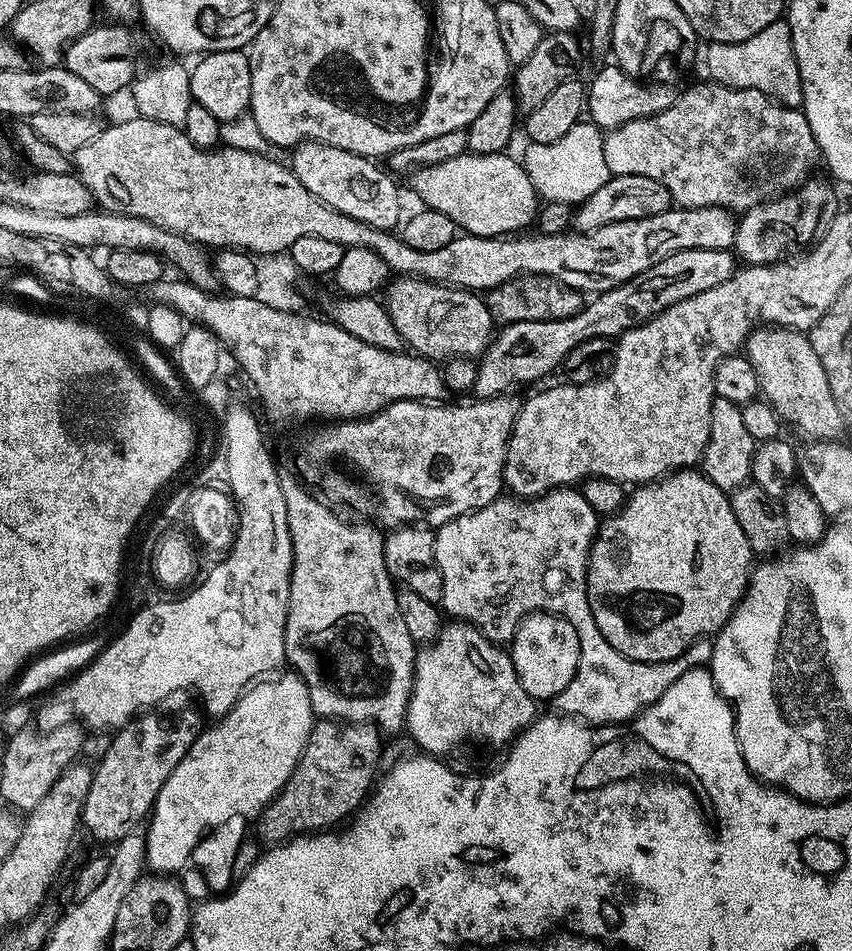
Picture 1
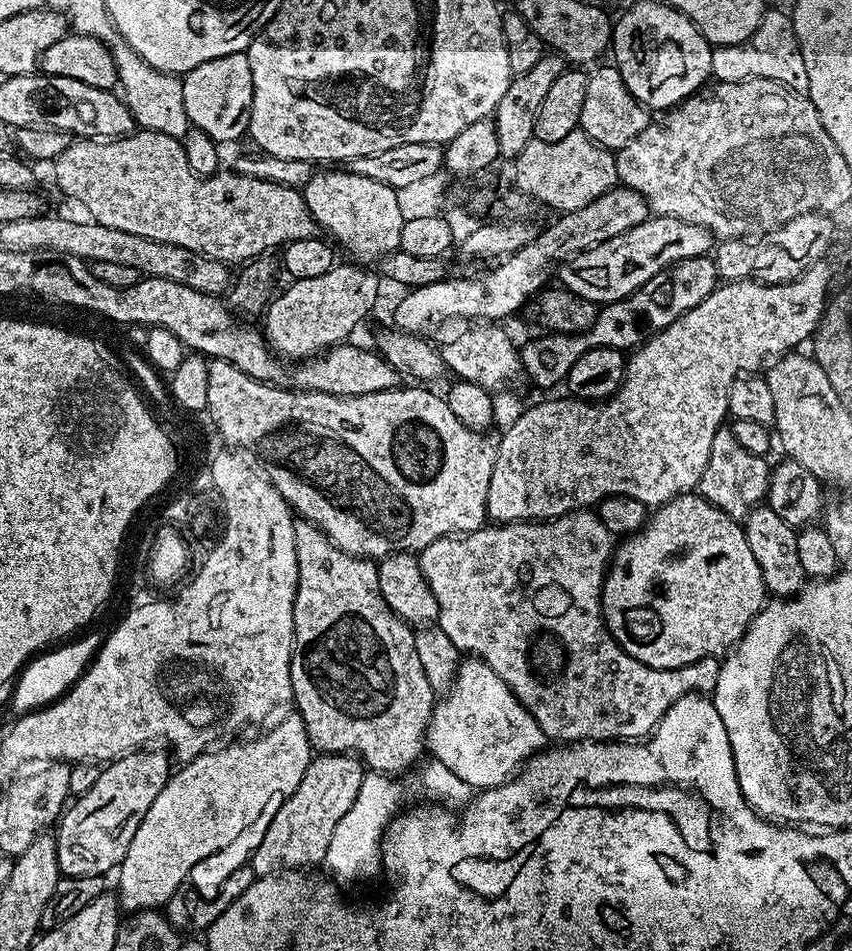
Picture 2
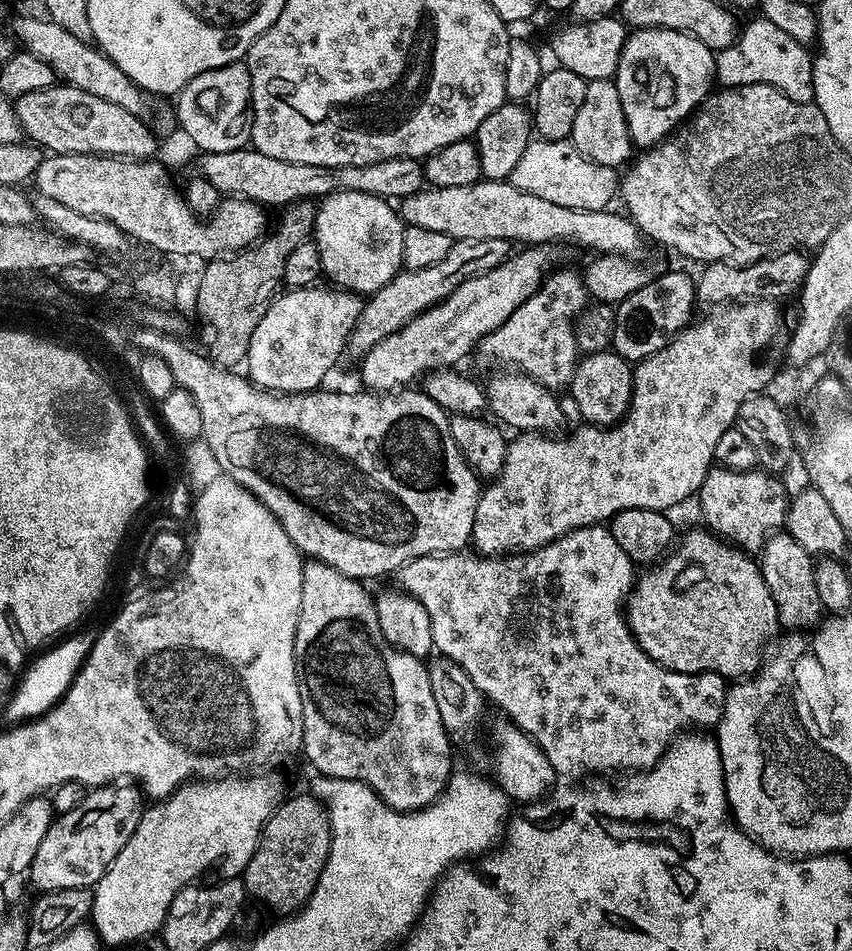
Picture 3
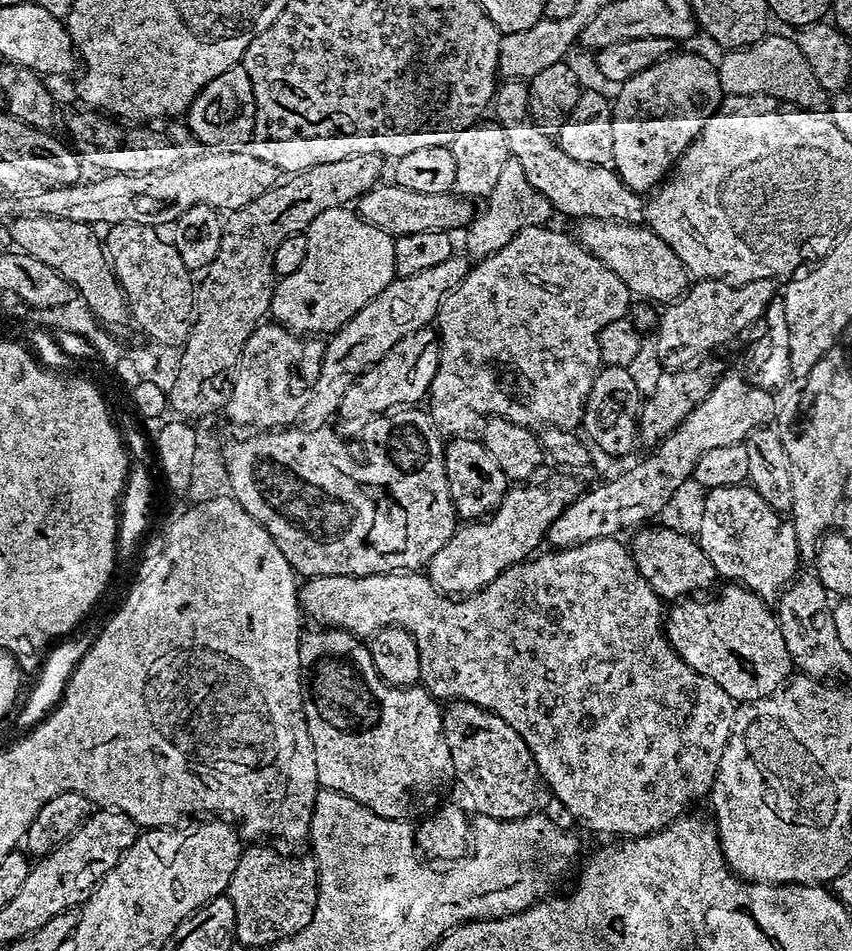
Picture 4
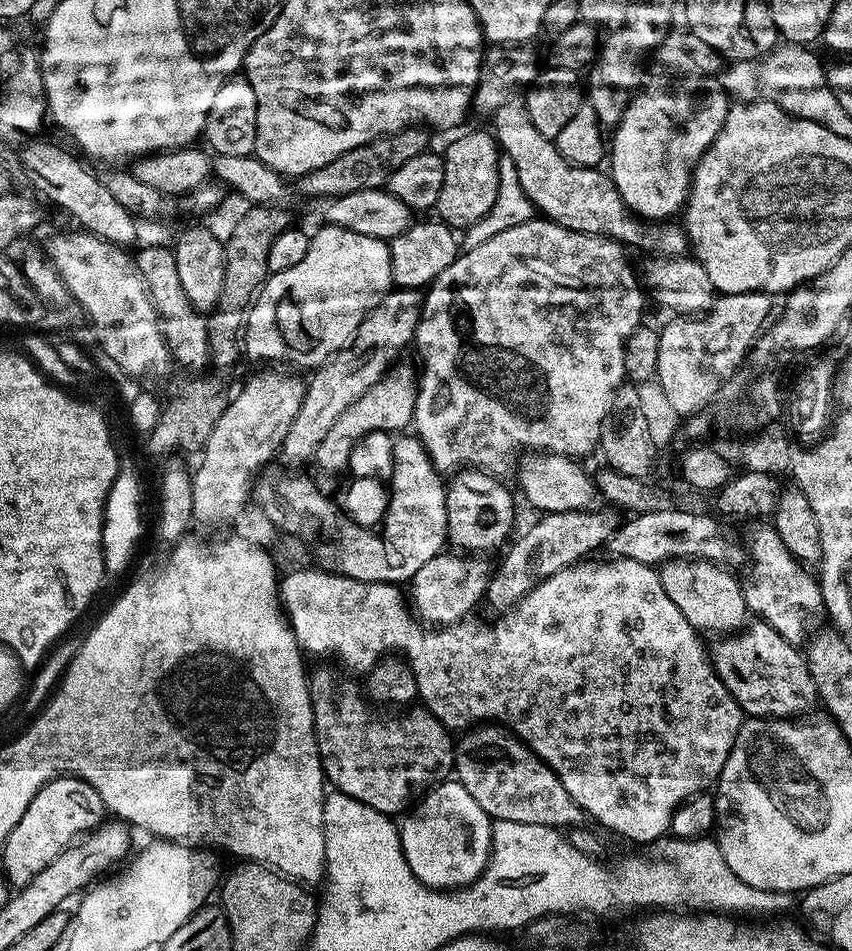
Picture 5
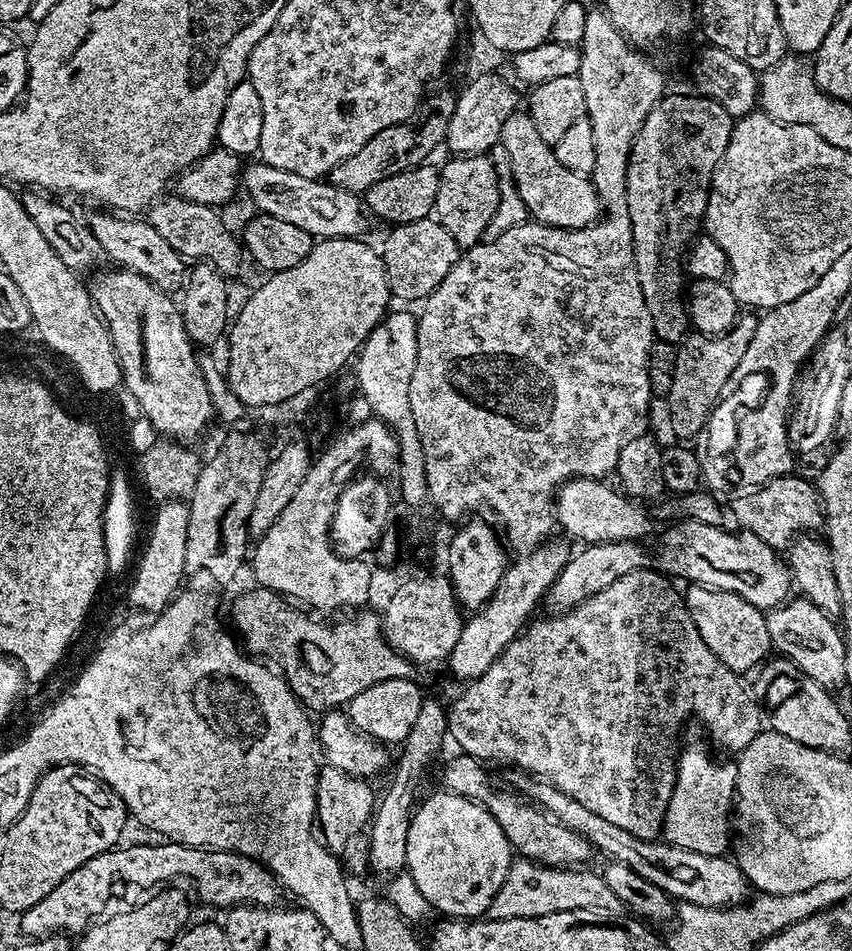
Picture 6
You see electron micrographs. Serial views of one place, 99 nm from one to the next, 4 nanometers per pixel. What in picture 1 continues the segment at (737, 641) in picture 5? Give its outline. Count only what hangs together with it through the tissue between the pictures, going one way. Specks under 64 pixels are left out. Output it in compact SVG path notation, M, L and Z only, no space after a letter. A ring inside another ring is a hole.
M682 468L678 472L670 472L667 476L660 477L653 483L633 487L627 493L623 506L597 527L596 539L592 541L592 549L588 555L588 605L594 614L598 630L602 630L602 638L606 638L606 642L610 642L610 646L614 646L614 650L618 650L626 658L643 664L676 660L693 647L688 636L711 637L720 631L720 627L732 615L732 611L747 592L748 578L753 567L754 553L750 542L746 542L746 534L742 534L742 526L738 526L738 518L734 518L729 493L714 486L704 477L703 471Z

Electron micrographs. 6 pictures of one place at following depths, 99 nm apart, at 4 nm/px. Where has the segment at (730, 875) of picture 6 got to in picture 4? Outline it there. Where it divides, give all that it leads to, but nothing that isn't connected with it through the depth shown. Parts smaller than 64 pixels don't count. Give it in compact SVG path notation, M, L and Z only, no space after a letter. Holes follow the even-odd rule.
M451 701L442 714L443 732L454 763L454 778L479 815L495 820L520 820L537 807L539 768L525 740L505 720L468 701Z

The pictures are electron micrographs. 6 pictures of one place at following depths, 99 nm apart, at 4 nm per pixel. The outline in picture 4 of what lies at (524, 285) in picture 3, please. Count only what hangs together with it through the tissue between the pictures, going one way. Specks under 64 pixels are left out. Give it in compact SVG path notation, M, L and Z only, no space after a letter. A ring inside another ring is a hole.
M431 327L422 328L402 338L372 368L356 378L340 403L339 415L348 420L371 418L391 413L405 406L416 406L429 395L436 368L440 365L438 348L432 345Z

